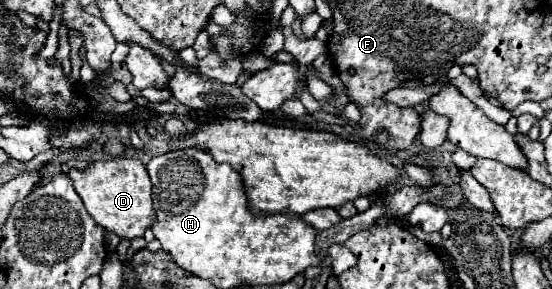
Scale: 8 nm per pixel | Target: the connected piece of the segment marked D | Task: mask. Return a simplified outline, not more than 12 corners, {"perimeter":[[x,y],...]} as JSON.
{"perimeter":[[139,159],[71,169],[87,213],[121,239],[153,225]]}

